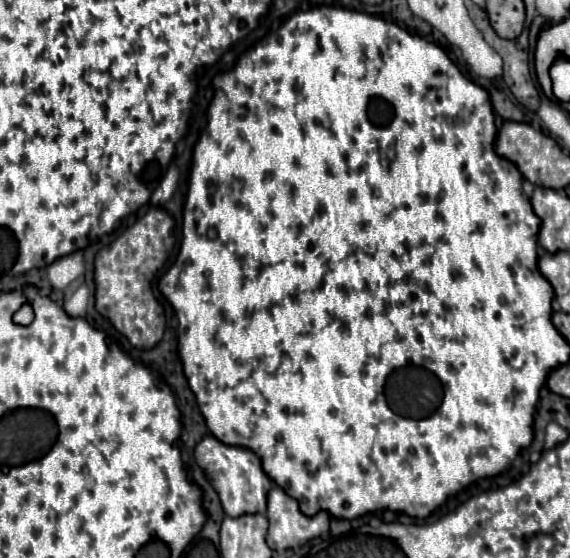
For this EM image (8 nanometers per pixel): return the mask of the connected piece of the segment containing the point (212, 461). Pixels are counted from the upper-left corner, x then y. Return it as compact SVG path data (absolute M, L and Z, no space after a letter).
M207 434L197 446L195 446L195 462L205 472L211 486L215 486L215 492L219 494L219 500L223 504L223 510L227 516L239 516L239 514L263 514L267 510L267 492L271 490L273 482L263 472L261 460L255 452L239 446L225 446L215 436Z

